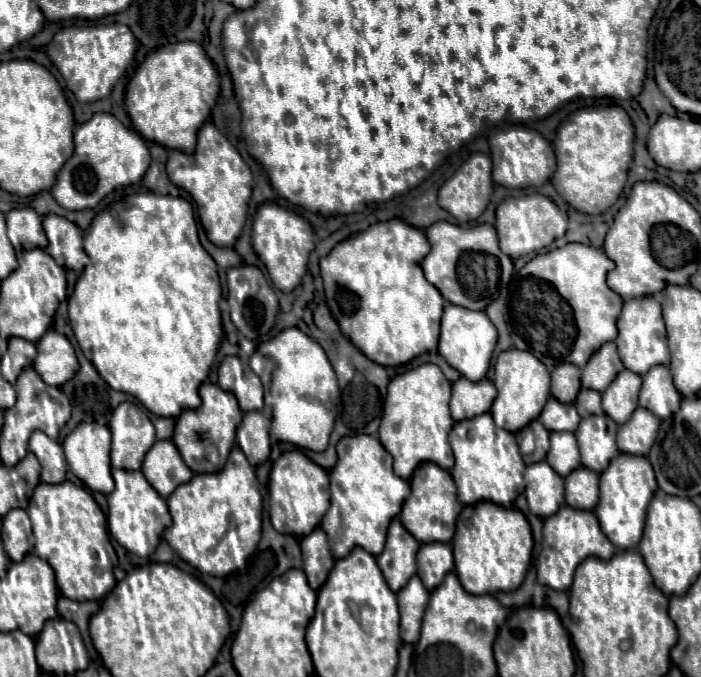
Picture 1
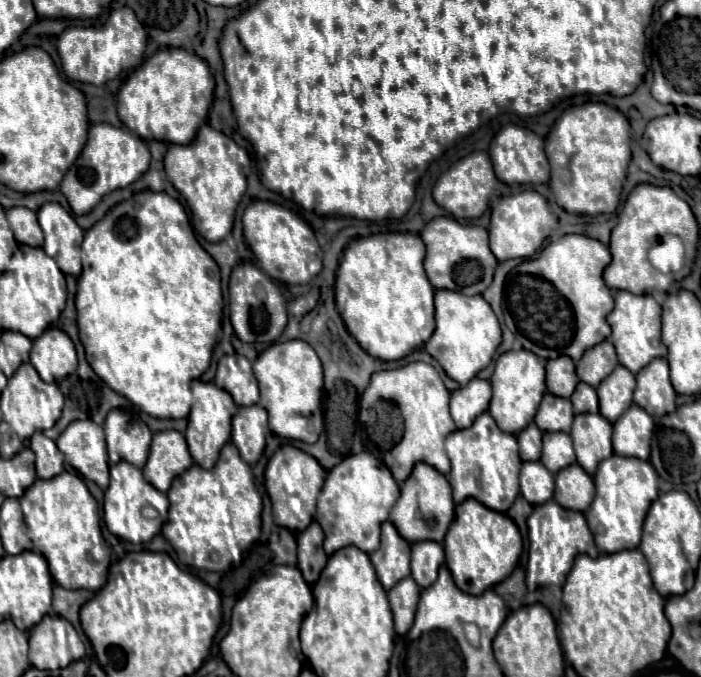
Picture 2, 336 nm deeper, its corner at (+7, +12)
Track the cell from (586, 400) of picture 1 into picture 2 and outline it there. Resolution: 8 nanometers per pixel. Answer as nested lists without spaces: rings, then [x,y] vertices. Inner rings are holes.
[[[580,382],[570,400],[574,404],[574,412],[598,412],[598,396],[590,384]]]

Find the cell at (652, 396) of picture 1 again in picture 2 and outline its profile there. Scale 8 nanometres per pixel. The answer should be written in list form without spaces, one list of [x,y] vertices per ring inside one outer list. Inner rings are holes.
[[[666,358],[652,360],[636,374],[636,380],[638,386],[634,392],[634,402],[650,416],[660,418],[672,412],[672,408],[676,408],[676,392],[670,384]]]

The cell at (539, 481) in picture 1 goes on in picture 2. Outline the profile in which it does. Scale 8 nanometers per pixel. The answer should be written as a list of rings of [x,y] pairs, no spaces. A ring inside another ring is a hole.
[[[538,460],[524,462],[520,470],[520,492],[532,506],[548,502],[554,494],[554,474]]]

